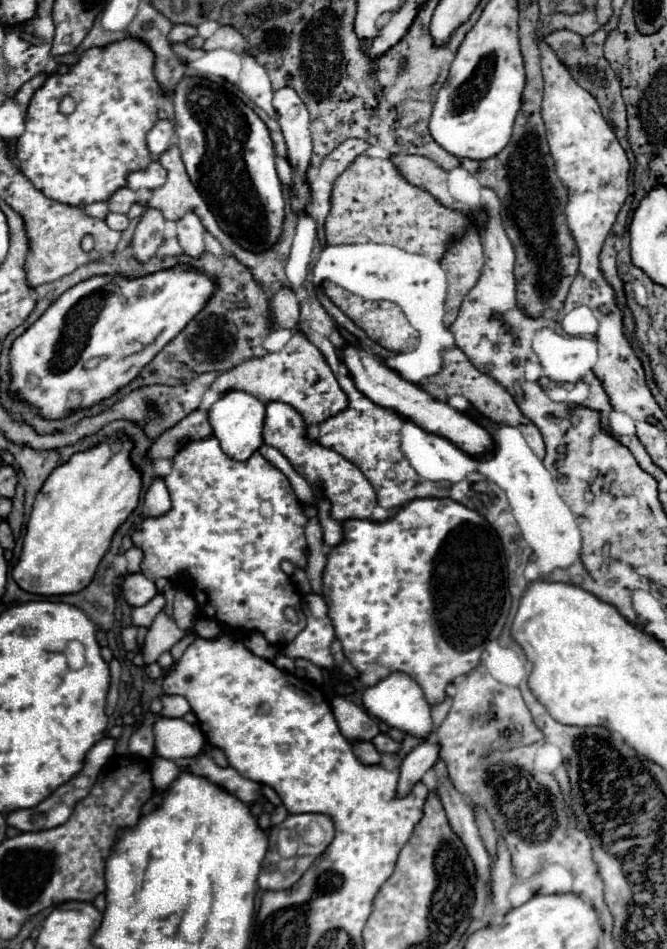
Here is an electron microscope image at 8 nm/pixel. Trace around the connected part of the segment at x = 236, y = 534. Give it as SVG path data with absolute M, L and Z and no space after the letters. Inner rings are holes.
M208 438L186 444L174 456L172 472L164 482L172 500L170 512L160 518L146 518L132 536L134 546L144 550L142 574L150 580L188 574L192 578L190 592L204 616L232 630L258 630L272 646L286 646L292 642L296 634L304 630L306 618L300 610L300 592L294 588L290 576L280 570L280 562L282 558L306 558L306 518L288 478L278 468L270 466L260 452L254 452L244 462L236 462L222 452L216 438ZM286 608L296 610L298 622L286 618Z

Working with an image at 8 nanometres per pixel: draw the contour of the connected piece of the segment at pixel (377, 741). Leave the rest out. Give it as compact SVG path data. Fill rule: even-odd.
M378 734L374 740L374 746L382 752L382 754L392 754L392 752L398 752L400 750L400 744L398 742L394 742L390 736L386 736L386 734Z

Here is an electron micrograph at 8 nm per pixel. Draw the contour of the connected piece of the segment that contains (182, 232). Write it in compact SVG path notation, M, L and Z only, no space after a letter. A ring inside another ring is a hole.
M186 212L178 224L178 242L182 250L190 256L200 256L204 252L204 226L194 212Z

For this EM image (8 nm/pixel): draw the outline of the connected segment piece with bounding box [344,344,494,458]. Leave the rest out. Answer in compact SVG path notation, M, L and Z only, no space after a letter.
M346 344L344 364L352 374L352 380L356 382L356 388L362 394L366 394L372 402L376 402L376 404L380 404L380 406L384 406L384 408L388 408L388 410L392 410L392 412L396 412L404 418L412 418L412 422L416 422L418 426L424 426L424 430L428 430L432 434L440 434L442 438L448 438L452 444L460 446L460 450L464 450L472 458L480 458L480 456L494 450L494 440L492 440L492 436L488 434L488 430L484 426L480 426L470 416L454 410L446 402L434 400L420 386L400 378L394 370L390 370L384 362L380 362L378 358L368 354L362 346Z

